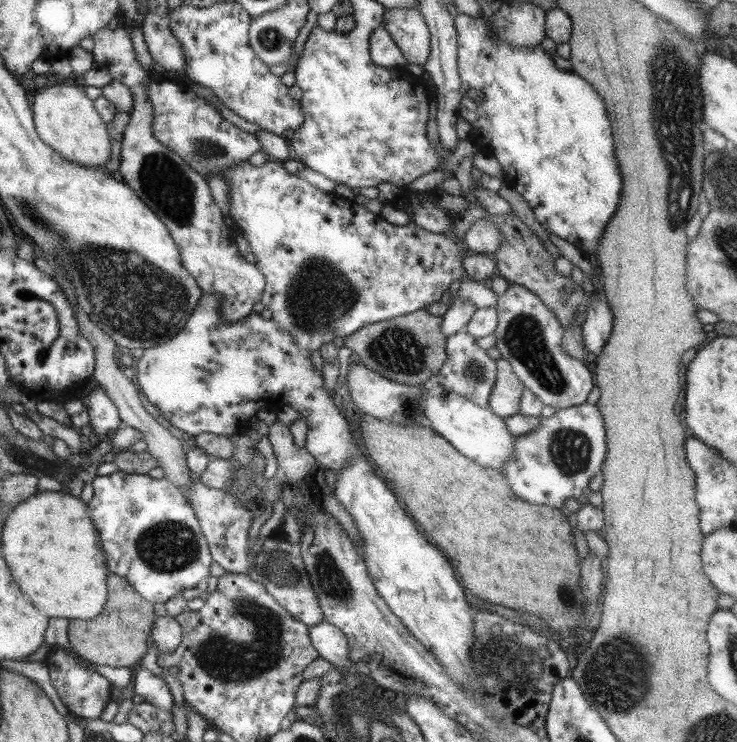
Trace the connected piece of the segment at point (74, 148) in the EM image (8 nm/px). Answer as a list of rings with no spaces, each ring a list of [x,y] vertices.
[[[47,84],[38,89],[31,110],[38,137],[62,159],[80,167],[104,169],[111,156],[110,136],[107,124],[101,120],[94,102],[87,98],[85,92],[75,84]]]

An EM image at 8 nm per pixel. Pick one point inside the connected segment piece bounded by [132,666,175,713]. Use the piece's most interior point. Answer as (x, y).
(155, 691)

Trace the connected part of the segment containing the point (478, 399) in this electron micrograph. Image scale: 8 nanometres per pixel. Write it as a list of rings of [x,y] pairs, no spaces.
[[[465,329],[447,337],[447,359],[433,381],[444,390],[460,394],[480,407],[489,408],[490,395],[497,379],[497,360],[488,356],[486,350],[480,348],[476,341]]]

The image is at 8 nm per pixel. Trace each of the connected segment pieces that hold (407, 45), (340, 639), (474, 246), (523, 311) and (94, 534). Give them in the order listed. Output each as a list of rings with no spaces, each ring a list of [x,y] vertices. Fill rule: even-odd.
[[[386,8],[382,26],[390,33],[410,64],[421,67],[428,61],[431,32],[417,8]]]
[[[326,621],[309,627],[309,636],[314,649],[318,655],[328,660],[330,664],[338,668],[344,668],[354,674],[354,665],[350,661],[350,648],[348,638],[339,630],[338,627]]]
[[[478,219],[464,236],[463,245],[468,253],[482,253],[493,256],[498,250],[498,246],[503,242],[503,237],[499,228],[490,219]]]
[[[510,283],[507,291],[498,297],[498,327],[493,332],[500,356],[510,363],[514,375],[538,400],[555,410],[564,410],[584,404],[594,388],[590,365],[572,356],[562,348],[564,328],[557,316],[526,287]]]
[[[38,491],[26,500],[18,502],[8,514],[3,526],[2,554],[10,568],[14,579],[22,582],[22,590],[34,606],[46,614],[48,618],[78,618],[78,621],[89,621],[98,618],[106,604],[106,564],[104,554],[98,544],[98,531],[90,520],[89,506],[80,502],[78,497],[60,491]]]

